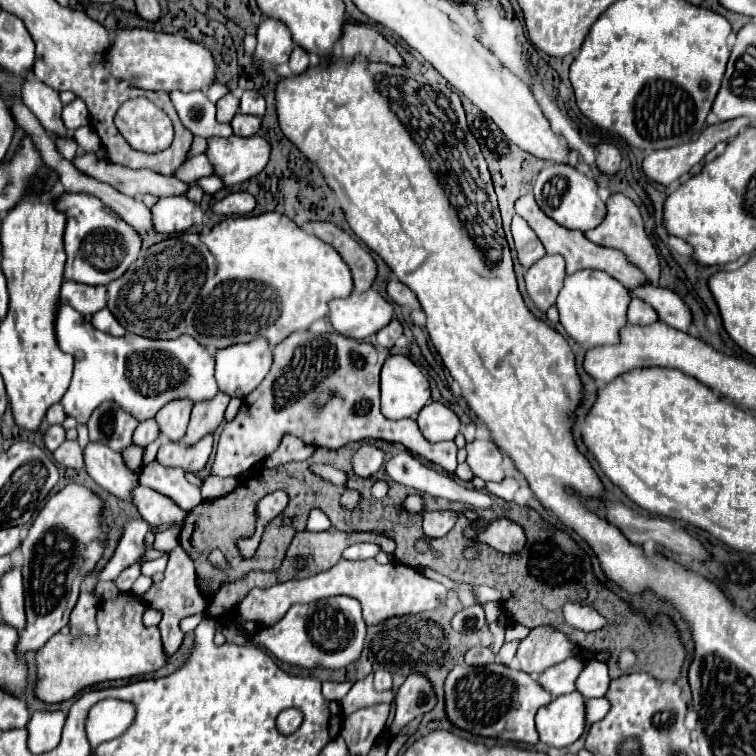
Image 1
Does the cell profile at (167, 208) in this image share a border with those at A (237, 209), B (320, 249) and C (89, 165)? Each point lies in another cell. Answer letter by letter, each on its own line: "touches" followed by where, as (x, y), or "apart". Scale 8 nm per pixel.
A: apart
B: touches (181, 232)
C: touches (172, 195)

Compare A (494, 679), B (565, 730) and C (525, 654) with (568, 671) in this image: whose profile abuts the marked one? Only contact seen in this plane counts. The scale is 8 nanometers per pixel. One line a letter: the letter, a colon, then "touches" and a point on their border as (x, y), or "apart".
A: touches (543, 688)
B: touches (564, 694)
C: touches (555, 664)

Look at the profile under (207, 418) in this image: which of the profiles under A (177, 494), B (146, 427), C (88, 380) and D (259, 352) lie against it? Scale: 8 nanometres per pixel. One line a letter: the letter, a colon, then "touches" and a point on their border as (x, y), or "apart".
A: apart
B: apart
C: touches (208, 399)
D: touches (225, 394)

